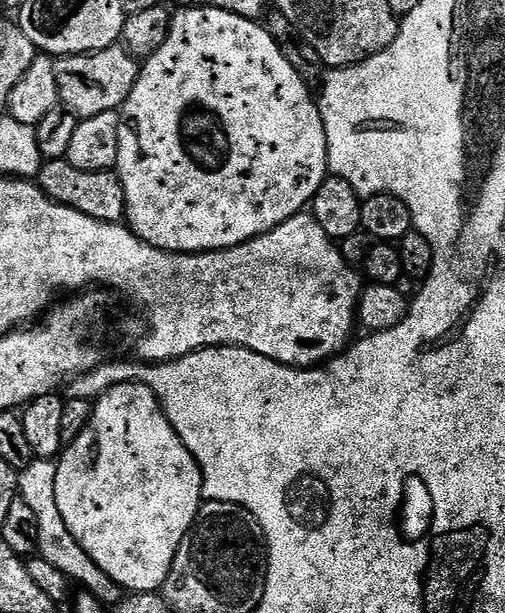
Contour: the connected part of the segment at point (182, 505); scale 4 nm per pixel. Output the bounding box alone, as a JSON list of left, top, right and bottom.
[57,382,205,593]

